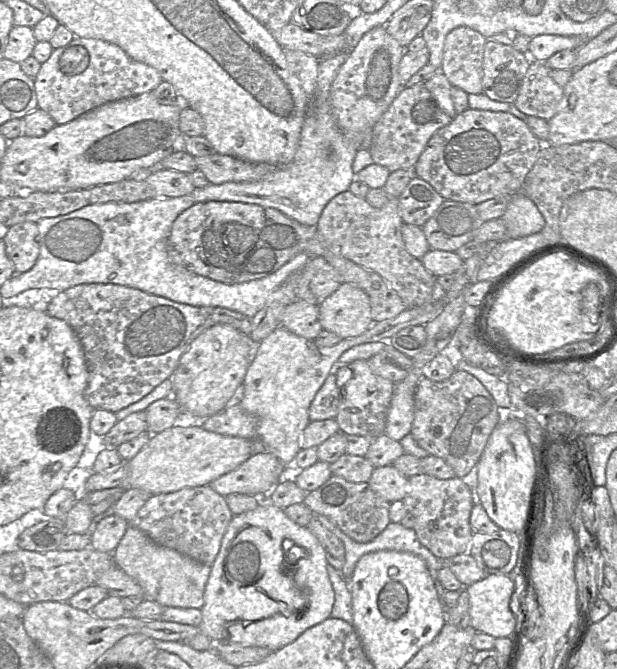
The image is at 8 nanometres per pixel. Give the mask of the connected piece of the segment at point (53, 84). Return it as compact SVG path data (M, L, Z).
M75 37L67 45L54 49L49 59L41 64L34 78L38 108L47 112L58 125L66 124L105 103L137 96L154 90L163 81L159 72L130 58L119 46L93 38Z

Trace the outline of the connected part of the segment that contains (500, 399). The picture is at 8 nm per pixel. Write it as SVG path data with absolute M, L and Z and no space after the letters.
M464 359L457 364L452 363L452 365L455 371L465 371L474 376L491 394L497 406L503 409L505 415L513 413L506 380L501 380L498 376L491 375L480 368L471 366Z

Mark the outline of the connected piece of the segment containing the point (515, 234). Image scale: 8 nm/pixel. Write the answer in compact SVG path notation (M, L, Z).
M522 192L512 198L501 217L507 230L507 238L520 238L540 232L545 220L537 206Z

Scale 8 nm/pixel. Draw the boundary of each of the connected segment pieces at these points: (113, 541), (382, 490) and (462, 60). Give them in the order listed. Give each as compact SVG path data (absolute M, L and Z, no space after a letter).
M111 514L93 526L90 532L90 547L101 552L113 553L126 532L129 522Z
M393 465L375 468L368 481L373 492L392 503L402 501L406 495L408 478Z
M466 26L451 30L444 42L440 71L454 88L467 94L483 93L483 59L487 39Z

